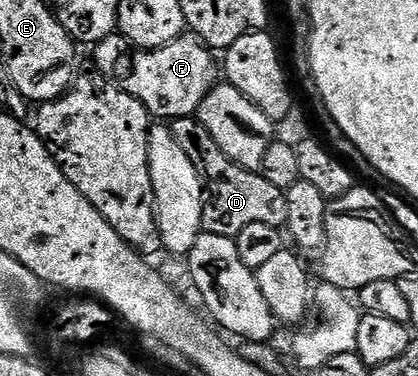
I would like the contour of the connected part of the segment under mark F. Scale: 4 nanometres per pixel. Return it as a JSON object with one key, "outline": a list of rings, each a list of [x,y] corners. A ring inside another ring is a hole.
{"outline":[[[114,34],[103,38],[103,42],[99,42],[92,52],[97,63],[96,71],[131,94],[131,98],[143,102],[150,117],[161,122],[196,117],[203,98],[207,98],[219,80],[219,64],[213,61],[214,53],[198,36],[192,34],[182,34],[167,42],[167,46],[152,50],[136,48],[125,36]]]}

